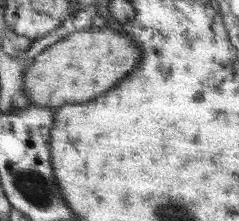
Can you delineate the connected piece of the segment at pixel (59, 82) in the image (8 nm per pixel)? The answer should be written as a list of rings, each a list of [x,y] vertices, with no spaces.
[[[92,26],[89,30],[74,29],[61,41],[39,53],[26,70],[26,94],[35,105],[61,108],[84,103],[105,94],[121,82],[144,58],[140,45],[120,29]]]

